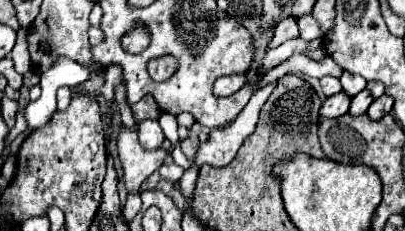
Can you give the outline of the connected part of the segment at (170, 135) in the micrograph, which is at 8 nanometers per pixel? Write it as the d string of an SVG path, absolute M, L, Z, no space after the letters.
M161 112L159 114L159 124L165 132L165 138L171 142L171 144L177 144L179 142L179 136L177 136L177 118L169 112Z

